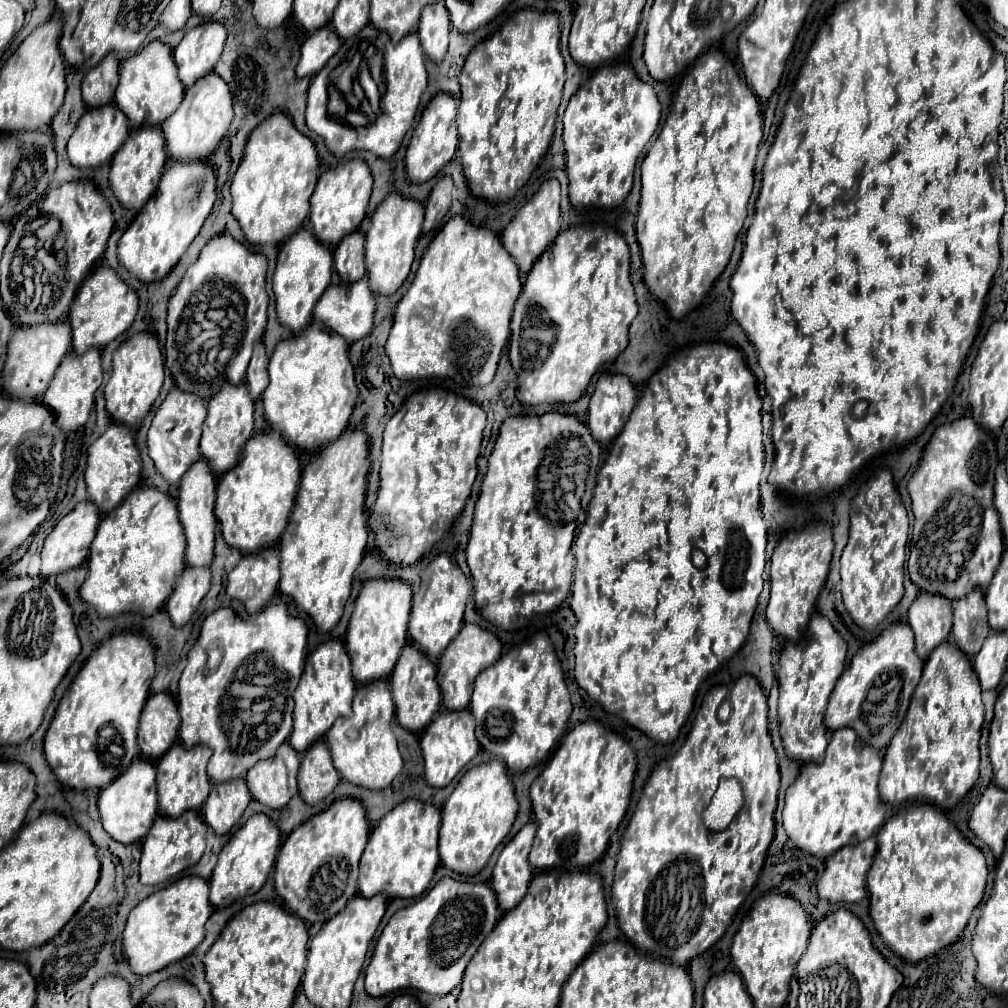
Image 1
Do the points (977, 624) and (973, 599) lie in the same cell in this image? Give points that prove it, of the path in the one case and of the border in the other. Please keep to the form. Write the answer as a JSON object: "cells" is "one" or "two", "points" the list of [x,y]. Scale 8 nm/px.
{"cells":"one","points":[[975,612]]}

